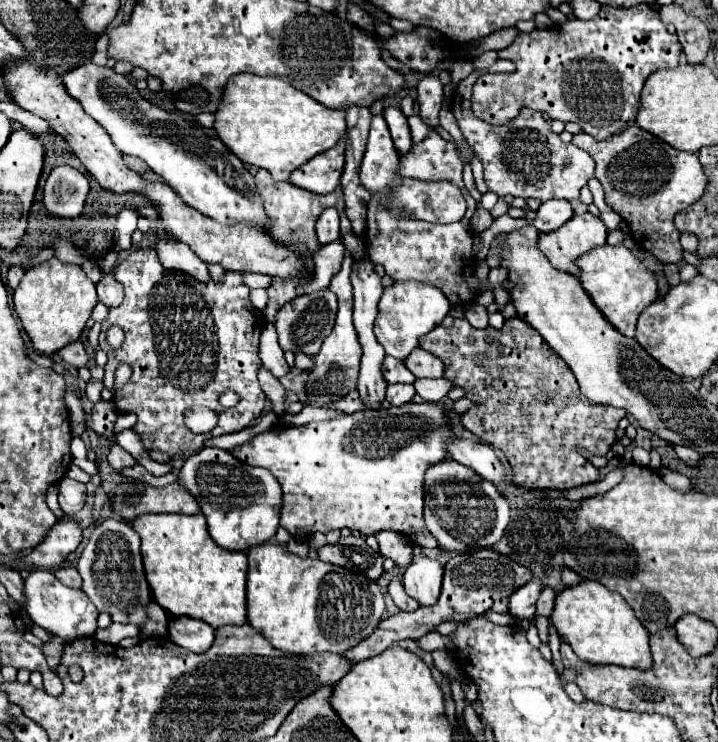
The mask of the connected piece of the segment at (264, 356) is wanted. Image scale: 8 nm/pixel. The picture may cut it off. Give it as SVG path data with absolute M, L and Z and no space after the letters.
M267 324L265 330L261 332L261 346L259 346L259 358L265 368L273 372L273 376L281 378L289 372L289 364L283 358L283 350L277 342L277 332L273 324Z

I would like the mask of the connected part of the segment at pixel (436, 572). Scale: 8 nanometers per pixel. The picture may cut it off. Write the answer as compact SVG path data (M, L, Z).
M415 554L413 562L403 572L405 592L421 606L433 606L441 592L443 564L425 554Z

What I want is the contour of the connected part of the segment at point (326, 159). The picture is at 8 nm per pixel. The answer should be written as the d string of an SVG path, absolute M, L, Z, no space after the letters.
M345 138L339 140L339 144L327 152L321 152L319 156L311 158L307 164L291 172L289 182L309 190L313 194L331 194L343 174L343 164L345 164Z

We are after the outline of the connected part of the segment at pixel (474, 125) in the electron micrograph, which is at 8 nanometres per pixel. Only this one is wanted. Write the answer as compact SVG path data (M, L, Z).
M497 60L487 70L473 70L459 86L453 100L453 114L457 124L467 138L469 146L483 162L485 184L489 190L497 192L499 198L537 198L541 202L551 198L561 198L571 202L575 214L585 214L587 206L579 200L579 190L593 178L595 162L593 158L573 144L561 142L559 134L555 134L541 112L531 108L521 108L519 116L509 124L487 124L481 122L471 112L471 92L477 78L487 73L513 73L515 65L509 60Z

